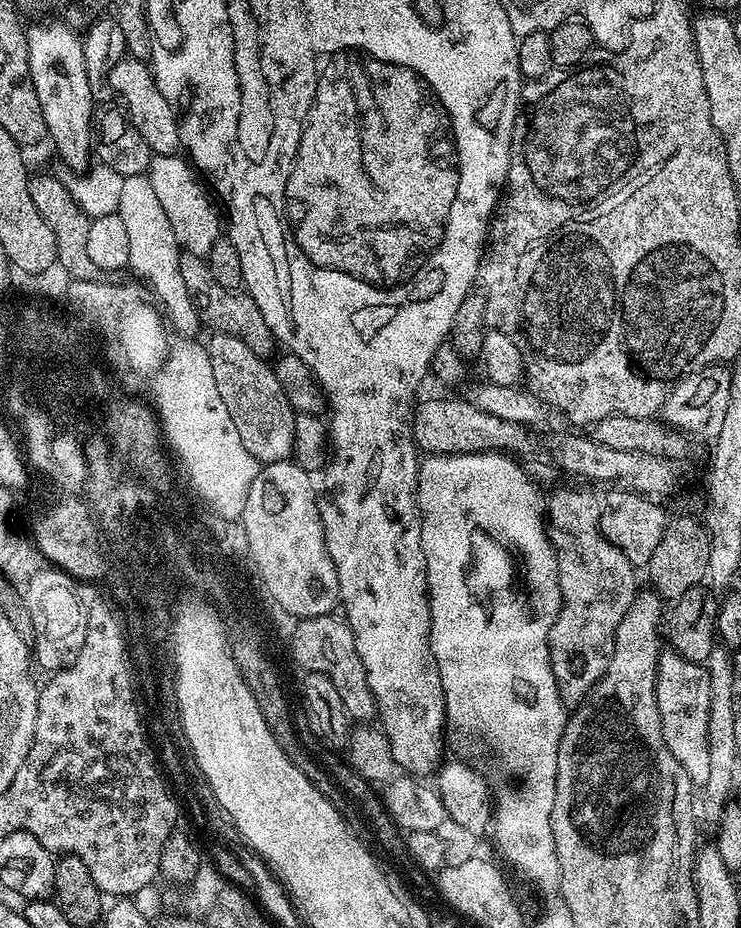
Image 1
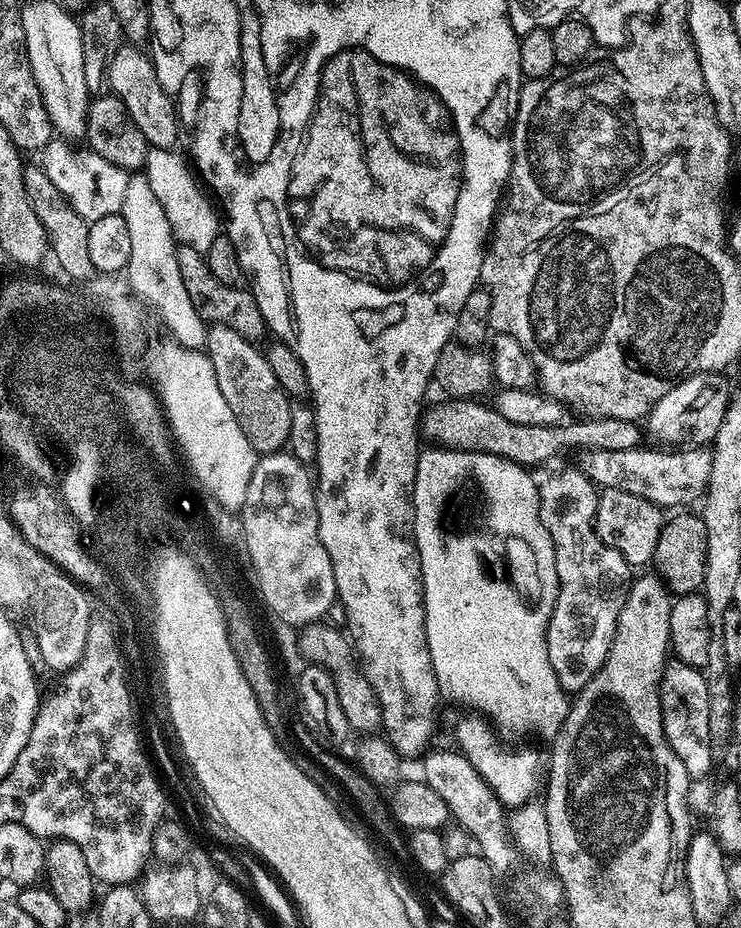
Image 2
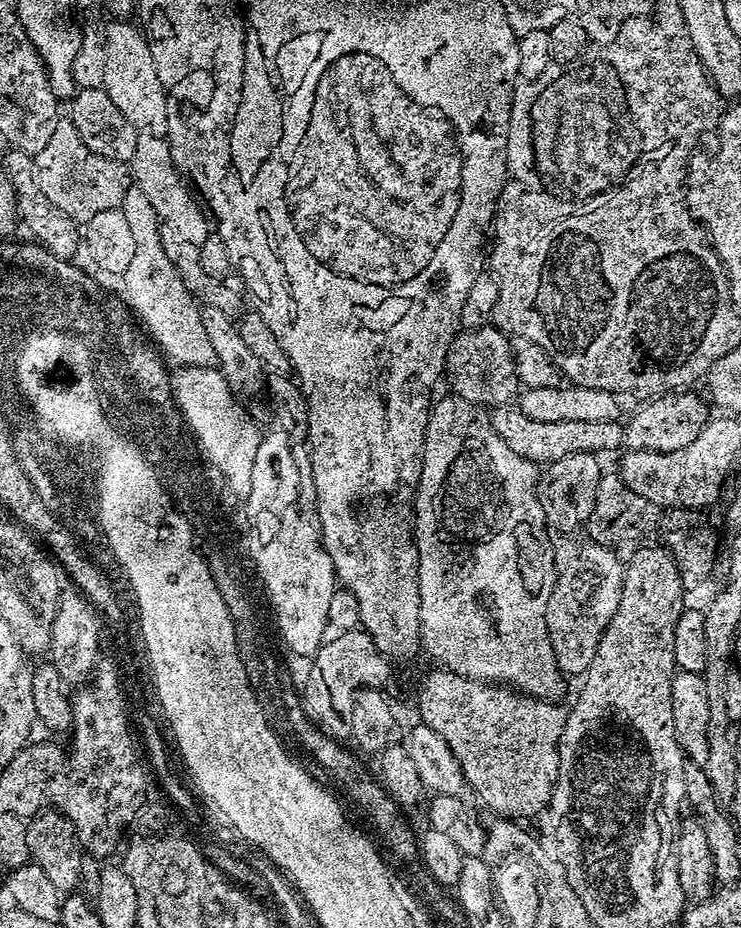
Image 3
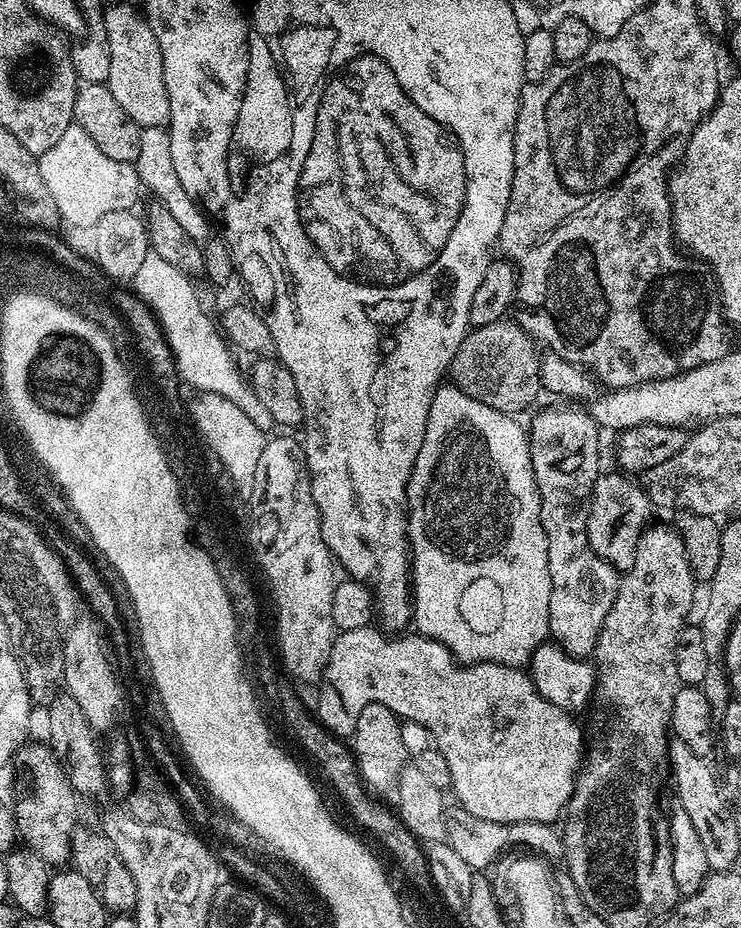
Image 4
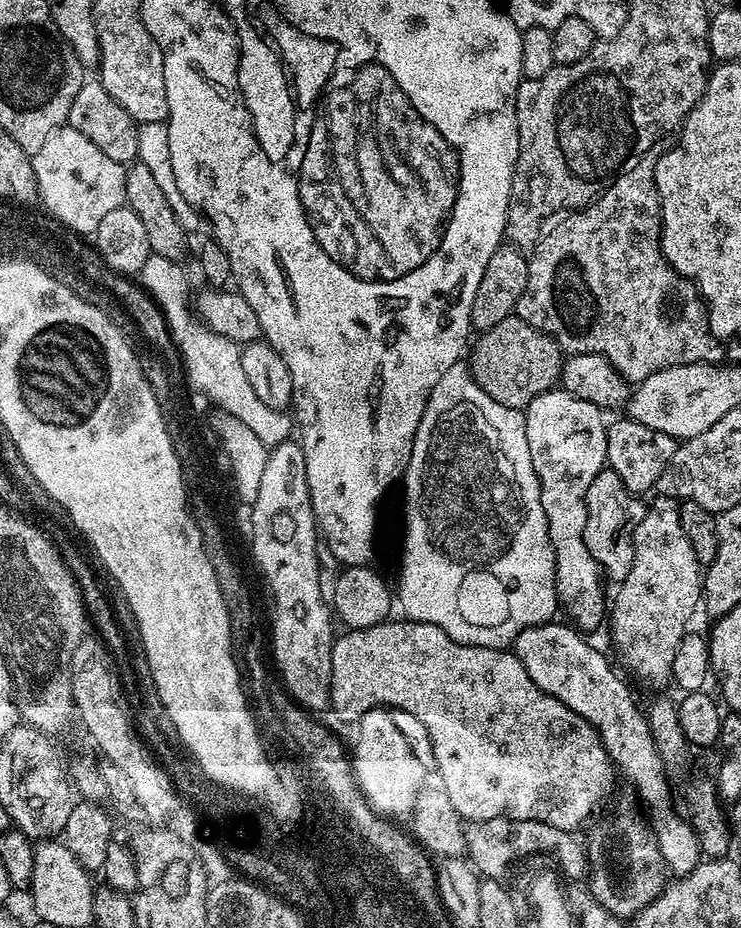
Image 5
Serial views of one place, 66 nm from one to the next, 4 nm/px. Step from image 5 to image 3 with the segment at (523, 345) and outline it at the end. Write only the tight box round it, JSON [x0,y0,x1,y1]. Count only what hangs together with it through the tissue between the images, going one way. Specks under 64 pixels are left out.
[443,326,521,410]

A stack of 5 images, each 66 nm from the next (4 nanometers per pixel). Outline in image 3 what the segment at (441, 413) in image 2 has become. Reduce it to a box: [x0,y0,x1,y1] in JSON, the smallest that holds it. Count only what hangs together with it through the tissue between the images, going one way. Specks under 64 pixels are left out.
[490,406,624,466]

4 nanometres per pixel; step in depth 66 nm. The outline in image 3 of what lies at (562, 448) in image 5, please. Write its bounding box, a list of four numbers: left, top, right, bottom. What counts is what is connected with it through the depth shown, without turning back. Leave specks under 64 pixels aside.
[538,452,625,678]

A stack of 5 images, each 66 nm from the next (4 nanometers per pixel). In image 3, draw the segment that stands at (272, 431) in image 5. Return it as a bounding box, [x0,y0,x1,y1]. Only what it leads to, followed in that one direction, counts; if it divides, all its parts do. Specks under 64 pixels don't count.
[122,186,217,368]

